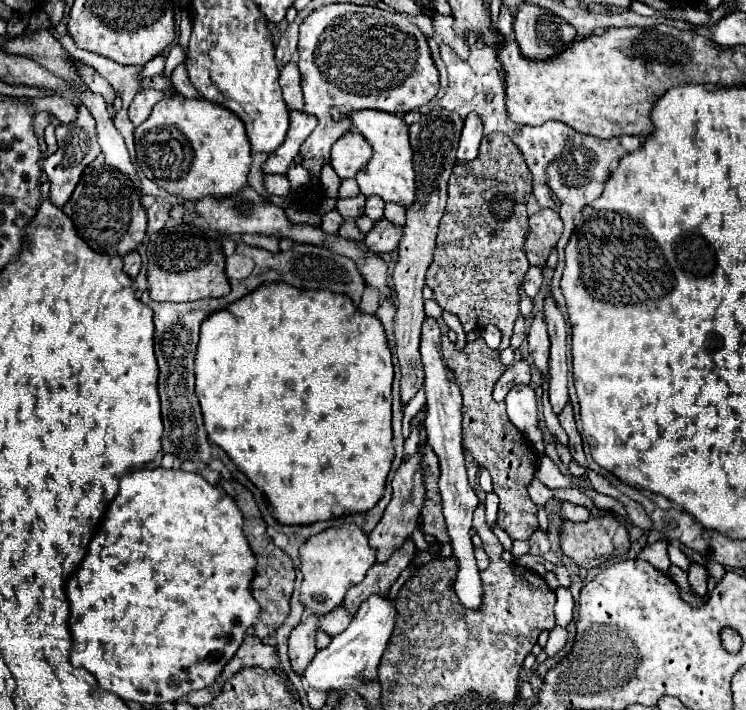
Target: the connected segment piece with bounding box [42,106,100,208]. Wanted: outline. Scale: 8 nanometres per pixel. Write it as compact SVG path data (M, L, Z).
M86 106L78 108L78 120L66 126L58 126L56 140L58 140L58 150L44 158L42 168L48 174L48 182L50 182L50 202L62 208L62 204L66 204L66 200L70 198L70 192L74 192L82 170L100 154L100 146L96 142L96 124L90 110Z

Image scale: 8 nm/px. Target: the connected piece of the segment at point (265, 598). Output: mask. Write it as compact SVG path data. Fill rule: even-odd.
M246 518L246 538L250 542L250 548L254 550L256 558L258 558L258 566L256 566L256 576L252 580L252 594L258 600L258 604L262 606L262 614L254 626L254 634L262 640L266 636L272 636L288 618L290 614L290 598L292 598L292 590L294 590L294 562L292 558L280 550L278 546L274 546L272 538L266 534L264 528L264 520L262 518Z

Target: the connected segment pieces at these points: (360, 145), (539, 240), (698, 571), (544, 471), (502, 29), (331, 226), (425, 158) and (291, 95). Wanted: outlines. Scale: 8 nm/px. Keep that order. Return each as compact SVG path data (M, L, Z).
M346 132L332 146L330 164L336 170L336 174L344 180L344 178L354 178L356 172L366 166L370 156L372 148L364 140L364 136L358 132Z
M540 210L530 216L530 234L526 238L526 256L530 266L546 266L548 254L562 236L562 220L554 210Z
M692 562L687 573L692 590L700 596L706 595L708 577L706 568L698 563Z
M542 456L540 458L540 466L536 470L536 476L548 486L548 488L576 488L574 480L566 474L562 474L558 470L558 466L548 458L548 456Z
M502 8L500 10L500 20L498 20L498 32L500 32L500 36L504 38L504 40L508 40L510 36L512 36L512 14L508 12L508 8Z
M334 209L321 218L321 228L328 234L336 234L342 222L342 216Z
M430 110L428 114L422 114L418 122L410 126L410 144L414 150L414 170L416 170L416 202L410 204L406 210L406 226L404 236L398 246L398 262L392 274L392 286L396 290L396 318L394 318L394 336L396 336L396 354L402 368L402 402L414 398L414 394L420 390L424 382L422 372L422 360L420 360L420 326L424 320L424 276L428 272L428 266L432 262L434 254L434 242L438 234L438 224L446 208L446 184L448 176L452 172L452 166L456 164L456 148L460 140L464 120L456 112L448 110Z
M284 64L280 70L280 86L290 110L304 110L304 96L300 86L300 70L296 64Z

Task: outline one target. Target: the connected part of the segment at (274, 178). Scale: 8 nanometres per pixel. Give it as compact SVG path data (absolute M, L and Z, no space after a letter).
M268 174L264 178L264 186L268 192L276 196L288 196L290 194L290 180L284 174Z

